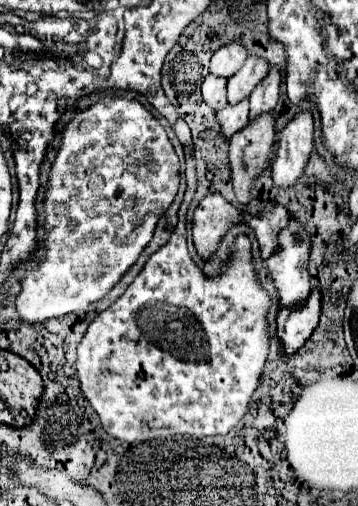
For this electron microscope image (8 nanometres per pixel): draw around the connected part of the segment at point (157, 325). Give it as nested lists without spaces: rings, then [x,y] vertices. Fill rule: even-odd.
[[[185,196],[183,204],[179,208],[179,224],[175,226],[169,242],[157,250],[143,266],[143,272],[129,284],[129,288],[123,292],[123,296],[113,302],[107,310],[104,310],[95,316],[95,320],[90,322],[89,330],[85,334],[85,338],[81,340],[79,348],[77,348],[77,372],[79,372],[79,380],[81,380],[81,388],[85,398],[89,400],[89,404],[95,408],[95,412],[101,418],[101,424],[105,428],[107,434],[111,434],[113,438],[119,438],[123,442],[147,442],[147,440],[165,439],[176,434],[186,435],[189,437],[215,436],[215,434],[227,434],[231,428],[237,426],[237,422],[243,418],[243,414],[247,412],[247,404],[259,384],[265,360],[267,360],[267,352],[269,352],[269,334],[267,334],[267,310],[269,310],[269,294],[263,290],[263,286],[257,280],[257,272],[253,268],[253,260],[249,254],[251,242],[245,235],[239,235],[235,240],[235,249],[230,259],[225,262],[222,268],[221,278],[207,278],[201,268],[195,266],[195,262],[191,260],[189,252],[187,252],[187,238],[185,238],[185,216],[187,216],[187,208],[191,204],[193,196]]]

